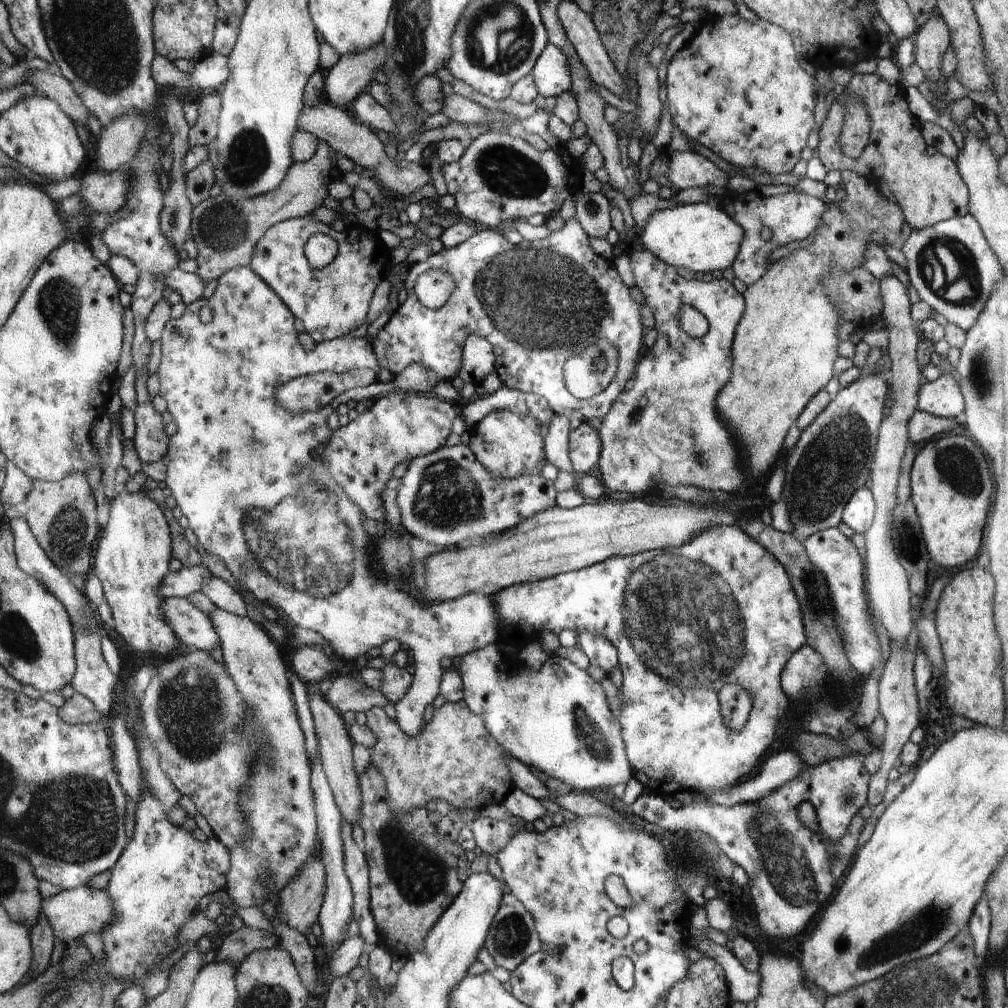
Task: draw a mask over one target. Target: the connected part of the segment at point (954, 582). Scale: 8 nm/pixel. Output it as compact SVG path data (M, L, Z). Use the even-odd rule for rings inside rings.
M979 566L952 577L941 592L932 615L943 654L945 695L949 707L960 717L991 729L1006 730L1006 699L1001 646L994 626L995 580Z

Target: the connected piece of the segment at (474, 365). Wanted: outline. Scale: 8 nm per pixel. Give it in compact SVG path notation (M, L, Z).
M468 335L465 344L465 356L462 359L460 378L464 383L478 382L495 370L495 356L491 344L478 335Z

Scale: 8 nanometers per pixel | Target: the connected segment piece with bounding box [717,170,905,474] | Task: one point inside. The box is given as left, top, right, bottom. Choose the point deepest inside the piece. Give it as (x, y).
(785, 344)

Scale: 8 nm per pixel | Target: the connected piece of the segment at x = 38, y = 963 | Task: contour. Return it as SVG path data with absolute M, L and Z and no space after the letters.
M44 912L40 922L32 929L35 965L31 974L34 977L44 974L50 968L50 964L52 964L52 952L54 952L54 942L56 942L56 933L50 917Z

